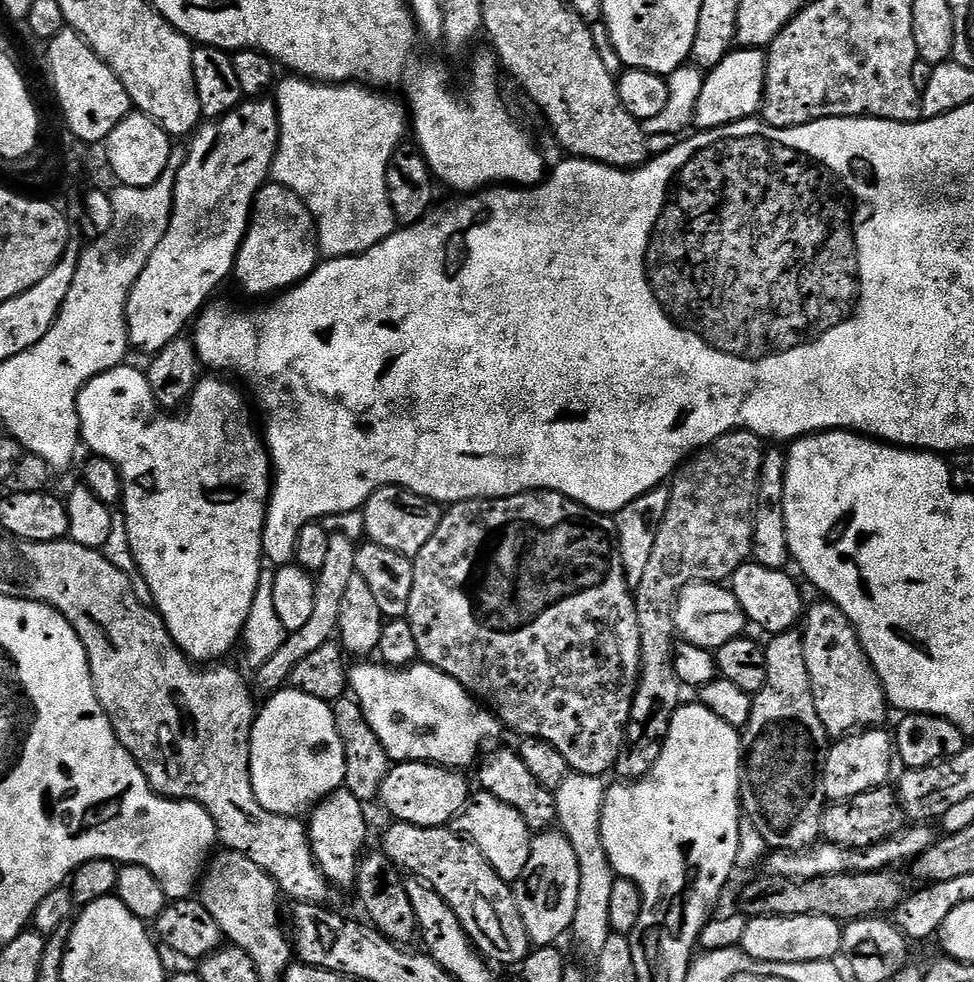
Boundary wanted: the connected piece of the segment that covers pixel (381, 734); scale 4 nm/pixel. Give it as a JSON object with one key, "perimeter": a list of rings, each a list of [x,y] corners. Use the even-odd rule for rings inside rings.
{"perimeter":[[[360,662],[360,664],[351,669],[350,672],[350,692],[351,695],[360,704],[360,709],[364,711],[364,717],[368,719],[368,725],[374,730],[374,734],[378,734],[378,742],[382,742],[382,746],[386,750],[389,761],[392,762],[431,762],[440,764],[443,768],[453,770],[468,770],[468,767],[475,762],[476,759],[481,759],[480,751],[484,748],[484,743],[487,740],[496,740],[502,733],[502,725],[496,718],[496,713],[489,710],[485,705],[481,704],[476,697],[470,695],[458,682],[454,682],[454,678],[450,678],[446,674],[439,672],[437,668],[431,668],[429,664],[417,662],[407,668],[394,668],[385,666],[383,663],[375,662],[376,664],[368,664],[372,662]]]}

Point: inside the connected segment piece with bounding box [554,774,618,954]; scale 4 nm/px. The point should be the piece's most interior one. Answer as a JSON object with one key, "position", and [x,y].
{"position":[579,801]}

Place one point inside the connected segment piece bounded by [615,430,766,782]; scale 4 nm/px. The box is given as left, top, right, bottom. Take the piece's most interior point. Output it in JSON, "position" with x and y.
{"position":[707,533]}

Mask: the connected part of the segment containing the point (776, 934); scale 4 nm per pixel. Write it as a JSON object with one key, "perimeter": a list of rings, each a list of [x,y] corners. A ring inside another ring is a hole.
{"perimeter":[[[754,916],[739,947],[762,962],[818,962],[836,960],[844,947],[841,921],[821,916]]]}

